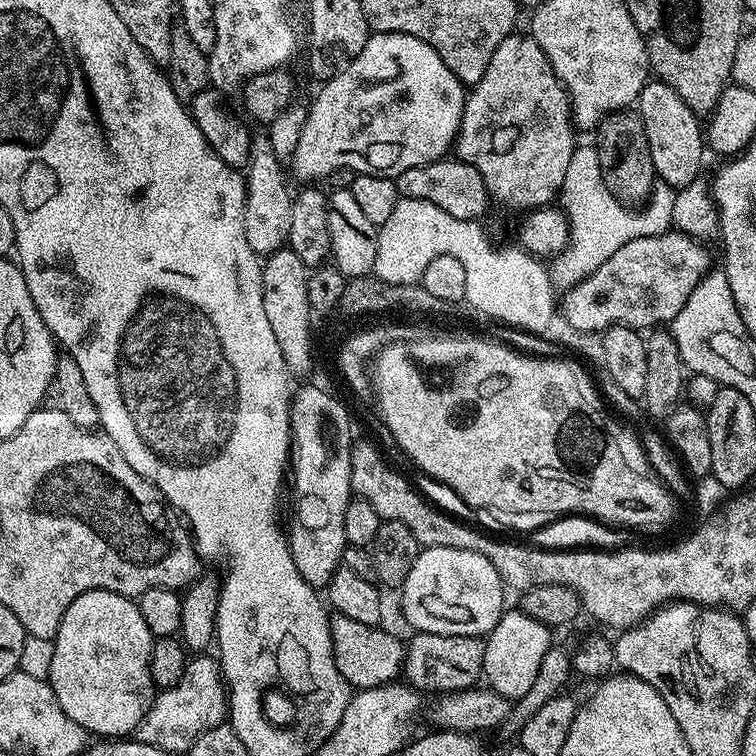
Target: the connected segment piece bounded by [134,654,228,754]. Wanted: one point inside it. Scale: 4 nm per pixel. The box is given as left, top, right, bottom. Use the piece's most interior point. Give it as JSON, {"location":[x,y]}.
{"location":[177,715]}

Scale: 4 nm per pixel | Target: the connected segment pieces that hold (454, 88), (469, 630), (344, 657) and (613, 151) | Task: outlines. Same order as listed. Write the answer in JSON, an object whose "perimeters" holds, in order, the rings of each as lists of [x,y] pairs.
{"perimeters":[[[[372,32],[362,54],[358,54],[358,58],[351,60],[346,66],[346,70],[342,70],[338,75],[323,81],[319,88],[320,93],[317,94],[316,101],[307,105],[308,117],[302,126],[302,138],[298,138],[298,146],[290,158],[293,174],[298,179],[304,180],[300,182],[320,182],[330,174],[334,174],[334,170],[346,170],[347,168],[358,174],[374,174],[375,176],[395,178],[398,174],[402,174],[402,170],[414,170],[414,166],[426,166],[435,160],[445,159],[453,151],[464,113],[466,86],[451,72],[446,66],[446,62],[442,62],[442,58],[438,58],[438,50],[434,50],[434,46],[426,46],[426,42],[422,42],[422,38],[414,38],[410,34]]],[[[428,546],[420,551],[414,566],[410,566],[410,574],[406,574],[406,582],[399,589],[398,595],[404,620],[416,632],[483,637],[494,630],[505,611],[504,592],[504,579],[481,552],[468,546]]],[[[339,614],[329,619],[328,625],[334,666],[338,666],[338,674],[342,674],[342,678],[346,678],[353,689],[390,684],[403,673],[405,641],[400,641],[394,633],[387,632],[384,626],[366,626],[366,622],[354,622],[354,618]]],[[[632,110],[612,112],[596,125],[594,135],[596,135],[594,147],[598,154],[598,166],[602,170],[602,178],[610,190],[610,194],[614,194],[614,198],[618,198],[622,203],[629,206],[643,205],[648,197],[652,195],[657,175],[654,170],[654,162],[650,158],[650,146],[646,142],[644,123],[640,121],[639,115]]]]}

